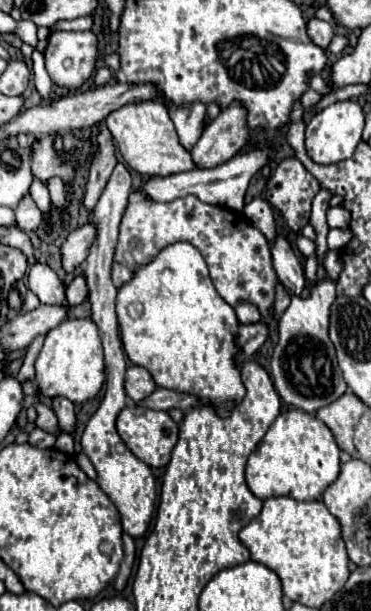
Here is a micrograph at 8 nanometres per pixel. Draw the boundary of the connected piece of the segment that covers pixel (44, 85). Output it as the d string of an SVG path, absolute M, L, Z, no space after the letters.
M37 50L33 52L33 76L35 76L35 86L37 86L37 90L39 90L39 94L41 94L41 98L47 102L49 100L49 96L51 96L51 78L49 78L49 74L47 74L47 70L45 70L45 64L43 64L43 54L39 54Z

